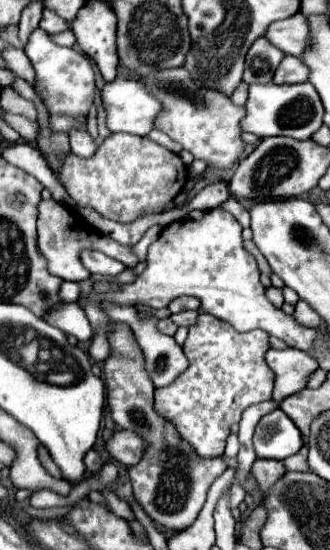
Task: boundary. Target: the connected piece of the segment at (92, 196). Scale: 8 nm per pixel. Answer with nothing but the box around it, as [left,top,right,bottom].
[61,133,187,223]

